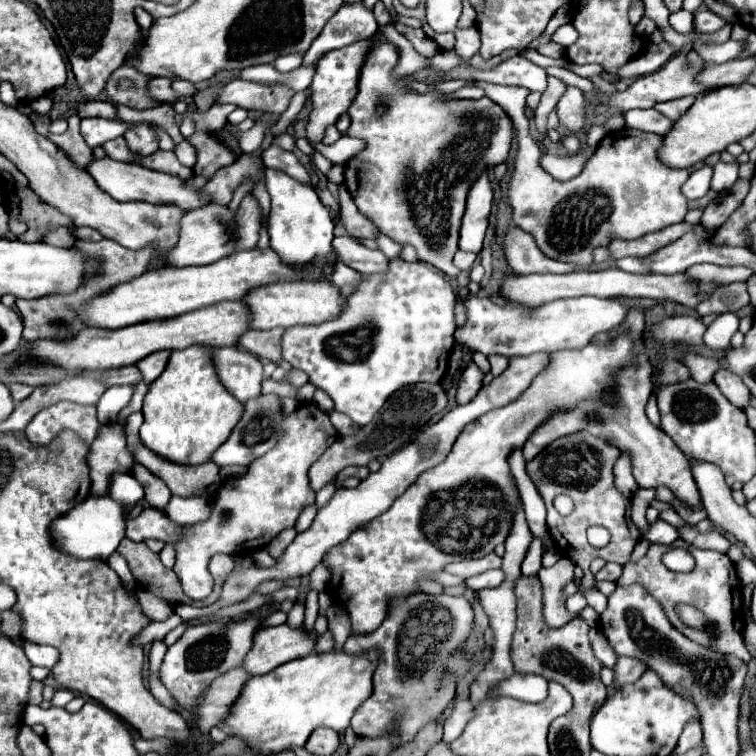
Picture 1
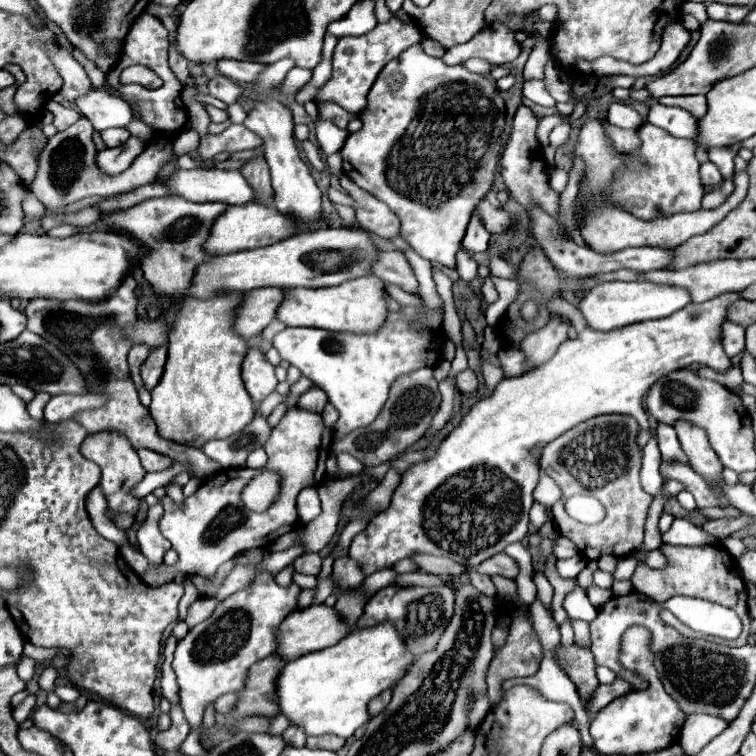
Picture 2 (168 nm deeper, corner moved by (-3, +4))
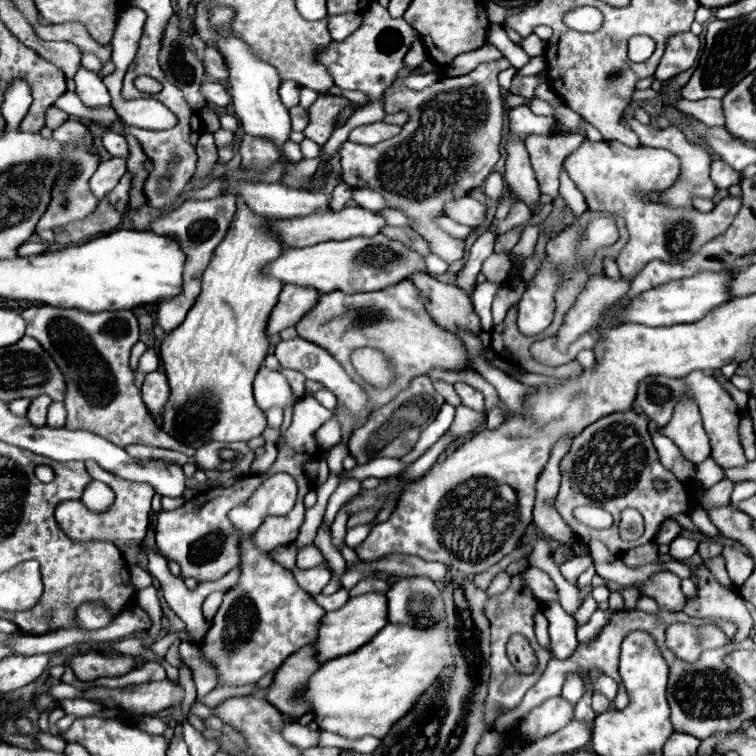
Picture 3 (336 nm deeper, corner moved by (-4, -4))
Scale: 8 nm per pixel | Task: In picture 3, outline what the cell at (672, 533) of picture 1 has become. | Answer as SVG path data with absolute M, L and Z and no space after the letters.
M678 536L672 544L670 544L670 556L674 560L690 560L698 550L698 544L692 540L692 538L686 538L686 536Z

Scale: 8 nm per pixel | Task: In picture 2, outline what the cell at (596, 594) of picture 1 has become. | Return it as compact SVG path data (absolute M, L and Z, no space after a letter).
M593 584L593 586L587 588L587 596L589 596L589 600L591 600L591 604L595 608L601 608L613 596L613 592L611 590L603 590L603 588L599 588L599 586Z

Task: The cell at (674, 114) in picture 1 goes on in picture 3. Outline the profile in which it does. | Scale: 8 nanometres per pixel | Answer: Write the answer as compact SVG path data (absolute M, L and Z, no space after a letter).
M704 98L704 100L698 100L698 102L680 100L674 106L682 112L686 112L688 116L694 116L696 120L704 122L706 126L724 126L722 102L716 100L716 98Z

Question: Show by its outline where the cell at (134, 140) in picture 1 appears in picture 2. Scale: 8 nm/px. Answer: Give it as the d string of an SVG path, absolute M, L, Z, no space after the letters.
M129 136L129 140L119 146L119 148L105 148L103 152L97 154L97 166L101 168L101 172L115 176L121 174L123 170L127 170L133 160L147 148L147 142L137 138L137 136Z

